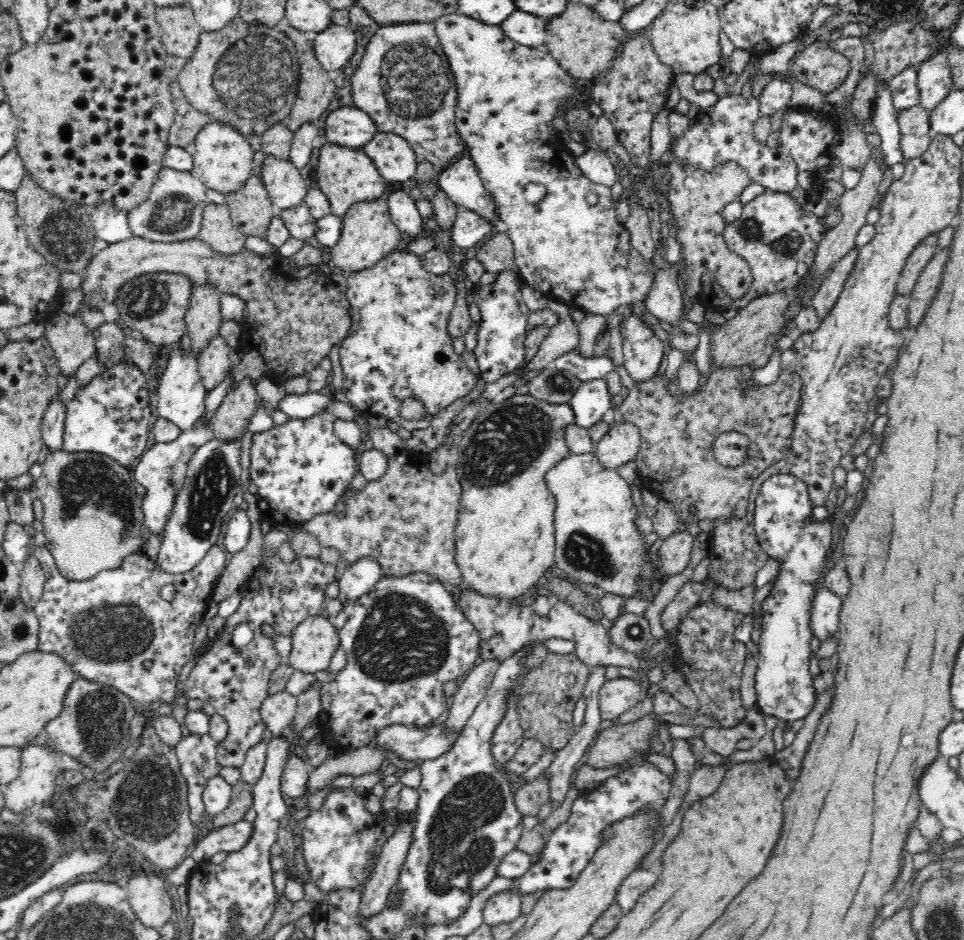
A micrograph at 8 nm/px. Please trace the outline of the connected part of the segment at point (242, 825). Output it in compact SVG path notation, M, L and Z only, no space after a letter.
M238 821L228 826L215 828L204 838L194 842L194 848L188 855L195 861L207 861L216 852L236 852L240 850L252 836L252 823Z

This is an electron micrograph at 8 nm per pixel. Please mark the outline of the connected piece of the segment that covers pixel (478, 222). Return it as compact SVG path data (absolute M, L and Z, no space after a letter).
M467 209L457 213L455 222L449 228L451 242L466 251L472 251L493 234L494 225Z

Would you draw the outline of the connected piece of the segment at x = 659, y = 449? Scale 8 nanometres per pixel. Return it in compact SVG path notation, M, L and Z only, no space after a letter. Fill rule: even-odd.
M749 366L723 370L712 368L707 387L701 393L695 391L693 395L677 397L672 397L666 391L668 379L664 375L656 375L642 382L635 381L627 398L614 412L615 422L628 421L639 428L641 439L635 461L642 484L660 500L668 501L682 523L698 523L704 518L743 517L751 506L751 490L756 478L775 462L782 460L789 449L795 412L800 402L800 377L782 370L776 382L762 387L748 377L753 369ZM744 381L750 382L748 390L741 390L741 382ZM730 431L738 431L750 437L748 460L738 468L726 468L713 457L713 440L719 434Z

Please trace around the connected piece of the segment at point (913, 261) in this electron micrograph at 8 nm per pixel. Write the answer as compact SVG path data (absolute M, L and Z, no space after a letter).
M932 233L925 236L912 249L896 285L898 293L909 296L909 292L914 288L918 275L936 254L937 248L937 235Z

